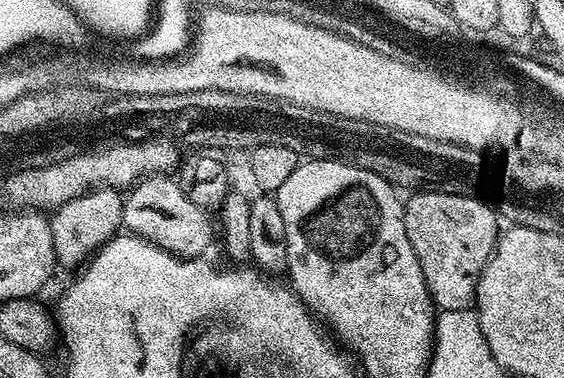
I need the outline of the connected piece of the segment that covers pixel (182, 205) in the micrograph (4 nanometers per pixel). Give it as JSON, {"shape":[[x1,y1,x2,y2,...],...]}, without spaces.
{"shape":[[168,175,145,177,131,186,130,192,124,197,123,228,129,234,144,237,185,259,196,259,207,254,204,252,212,241,212,225,214,229,213,218,211,221,208,217,211,216,192,203,179,184]]}

